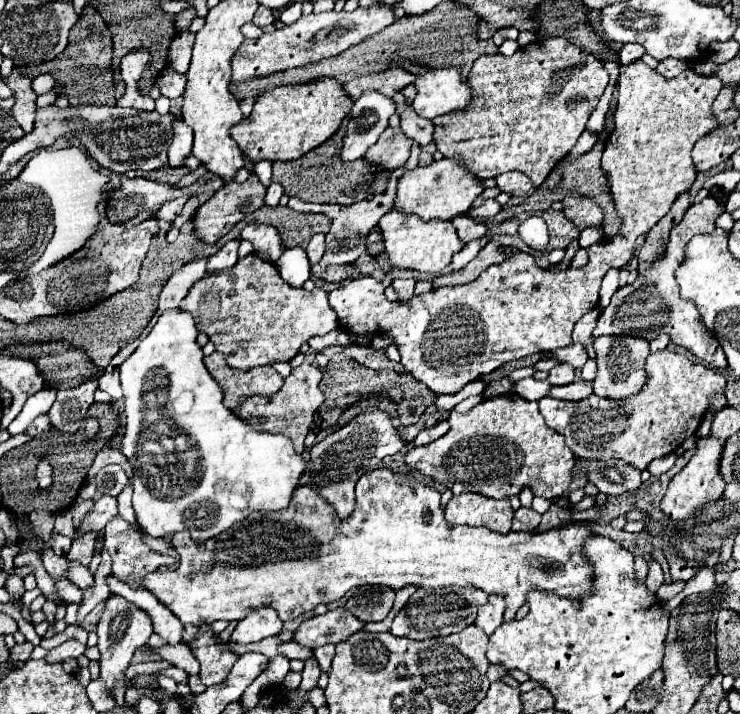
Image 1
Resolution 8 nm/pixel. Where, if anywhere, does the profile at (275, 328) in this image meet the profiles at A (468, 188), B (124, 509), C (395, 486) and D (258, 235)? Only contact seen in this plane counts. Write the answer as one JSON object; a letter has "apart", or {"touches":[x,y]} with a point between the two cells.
{"A":"apart","B":"apart","C":"apart","D":{"touches":[263,259]}}

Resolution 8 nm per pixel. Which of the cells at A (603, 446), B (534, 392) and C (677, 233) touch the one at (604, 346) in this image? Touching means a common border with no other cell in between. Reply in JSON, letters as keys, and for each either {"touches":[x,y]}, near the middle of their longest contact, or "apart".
{"A":{"touches":[635,393]},"B":"apart","C":{"touches":[622,335]}}

